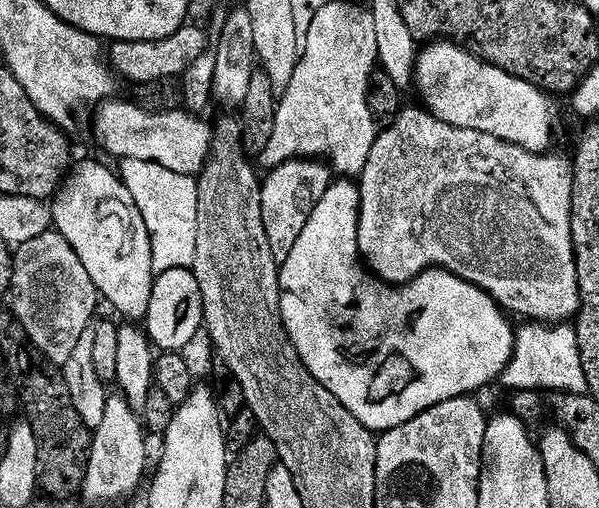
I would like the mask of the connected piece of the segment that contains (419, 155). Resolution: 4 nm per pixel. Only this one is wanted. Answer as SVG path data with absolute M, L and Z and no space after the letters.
M416 106L417 108L402 107L401 113L385 127L382 127L377 133L377 140L371 149L370 158L367 159L366 168L362 170L359 177L359 187L361 189L361 214L359 216L359 234L357 241L359 242L359 250L363 257L364 263L368 265L374 276L379 280L384 280L386 284L396 284L398 286L409 284L416 276L429 271L430 268L444 268L447 272L454 272L459 278L463 278L469 284L473 284L477 288L482 288L483 291L493 299L496 304L500 304L505 309L506 313L512 314L514 317L525 316L526 321L540 322L543 324L560 324L569 322L576 317L581 311L581 290L579 286L579 274L577 273L577 255L573 249L573 165L567 159L564 160L561 156L553 156L554 154L542 154L539 152L528 152L519 146L515 146L511 142L503 142L499 138L495 138L491 134L483 134L475 130L463 130L456 128L450 124L444 124L439 118L435 118L433 113L426 110L424 107Z

